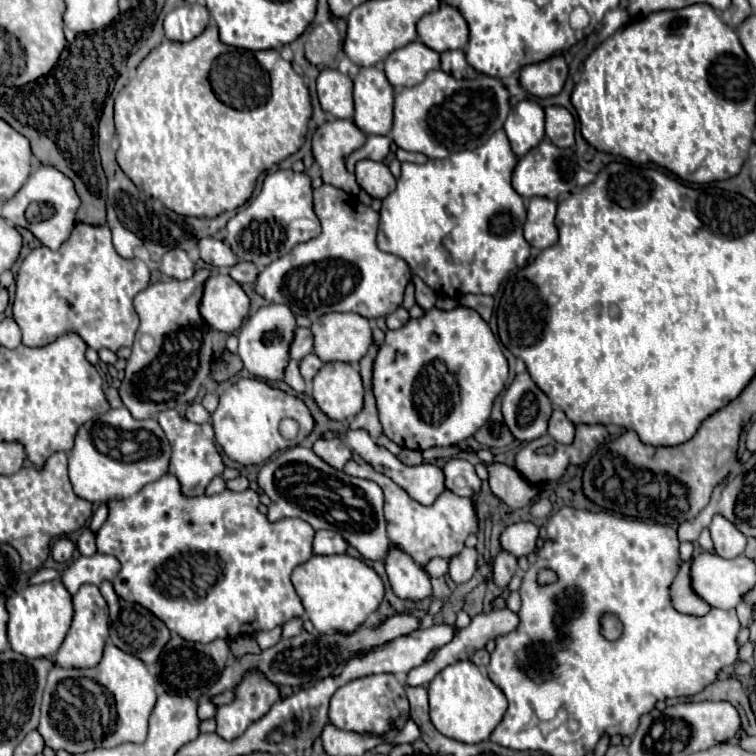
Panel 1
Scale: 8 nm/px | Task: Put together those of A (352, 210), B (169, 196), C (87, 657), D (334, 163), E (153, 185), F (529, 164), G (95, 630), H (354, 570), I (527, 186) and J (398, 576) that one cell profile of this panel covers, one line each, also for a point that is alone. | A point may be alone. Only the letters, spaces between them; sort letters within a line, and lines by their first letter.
A
B E
C G
D
F I
H
J

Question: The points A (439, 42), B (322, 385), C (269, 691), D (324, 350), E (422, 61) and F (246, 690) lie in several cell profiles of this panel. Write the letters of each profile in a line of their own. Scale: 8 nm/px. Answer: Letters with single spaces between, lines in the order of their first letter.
A
B
C F
D
E

